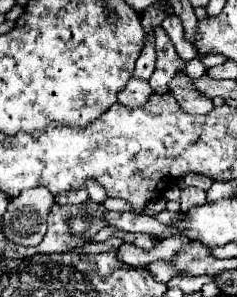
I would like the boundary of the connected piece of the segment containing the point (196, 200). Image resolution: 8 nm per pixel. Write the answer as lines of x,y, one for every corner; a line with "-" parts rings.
184,188
182,196
180,196
180,210
192,210
194,206
202,206
202,202
206,202
206,192
200,188

